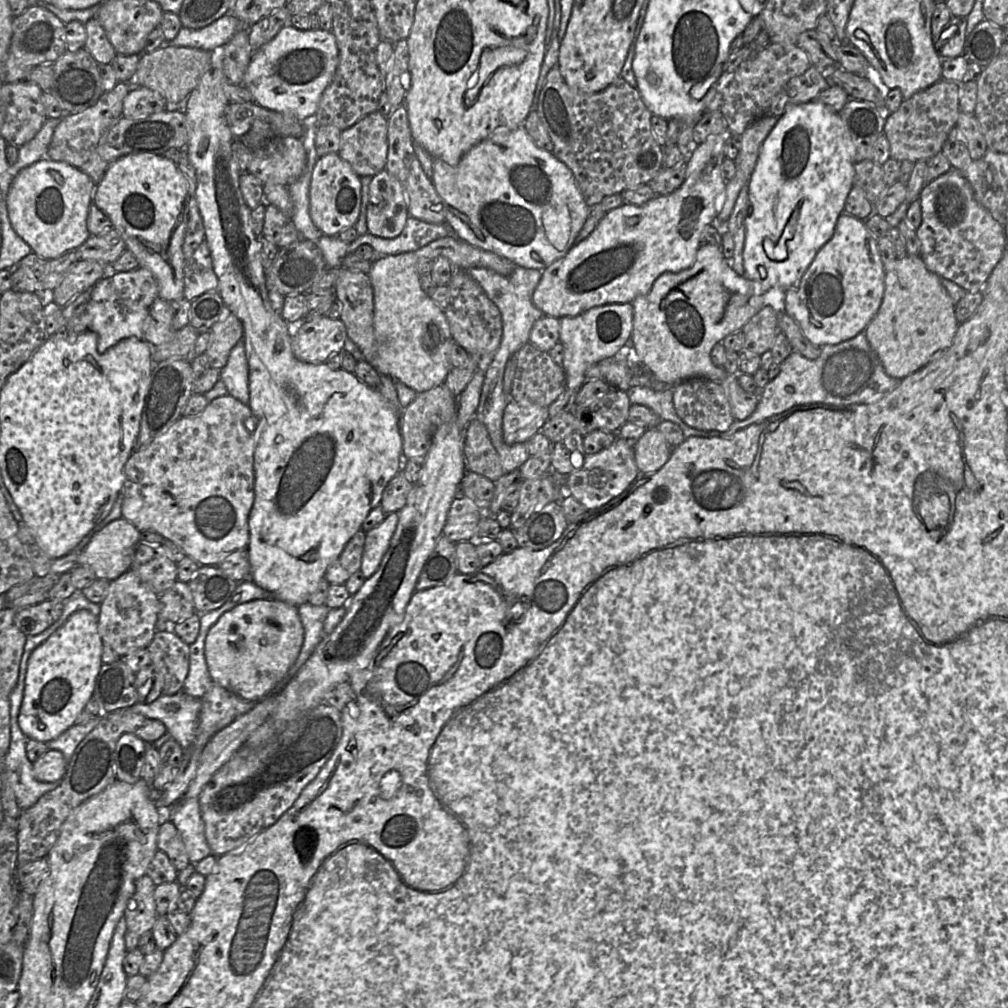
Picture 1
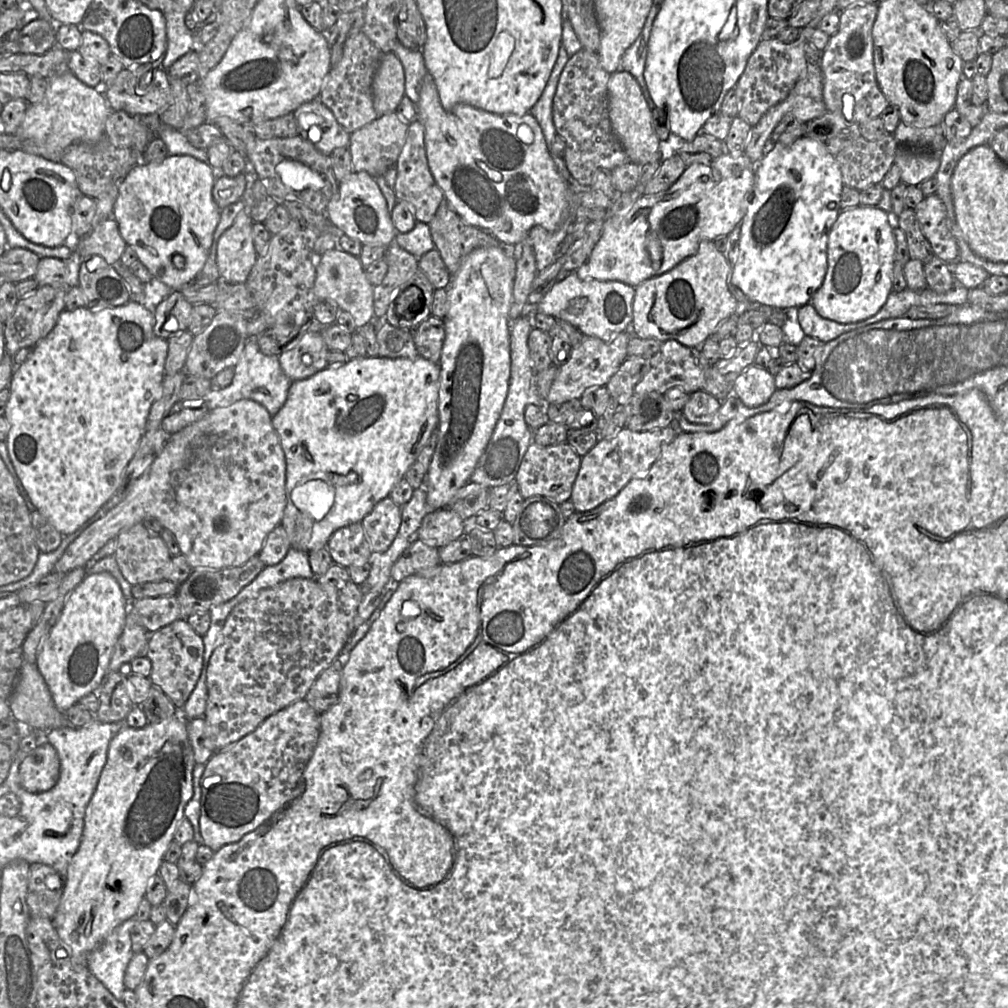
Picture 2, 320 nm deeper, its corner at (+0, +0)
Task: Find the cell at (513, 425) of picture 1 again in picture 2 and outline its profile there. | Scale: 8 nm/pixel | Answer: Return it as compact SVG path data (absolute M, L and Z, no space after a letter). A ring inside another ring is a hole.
M626 331L615 335L610 341L583 336L579 345L571 347L568 360L558 368L546 398L546 404L560 404L573 399L580 399L588 388L606 386L628 357L627 346L630 338L631 334Z

